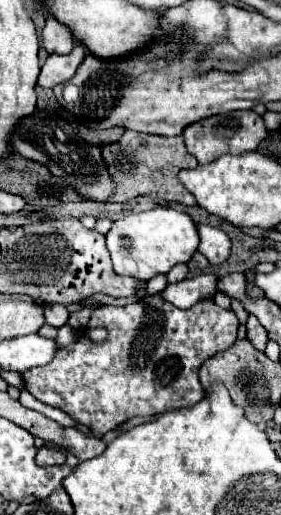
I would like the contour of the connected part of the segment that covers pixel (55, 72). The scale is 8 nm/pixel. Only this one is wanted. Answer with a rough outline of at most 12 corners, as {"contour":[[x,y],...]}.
{"contour":[[75,43],[69,55],[49,55],[37,85],[51,89],[69,81],[87,49]]}

